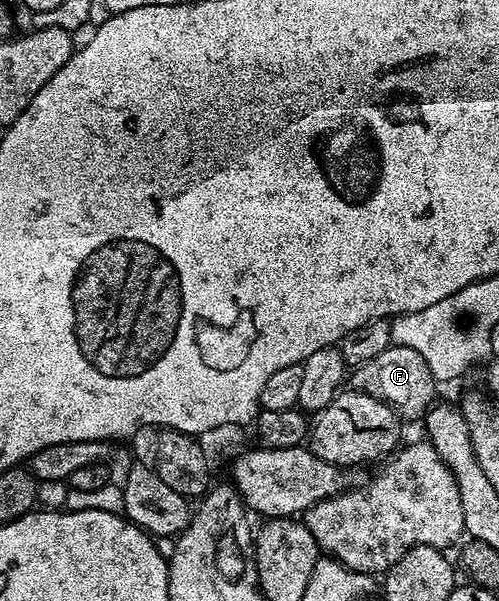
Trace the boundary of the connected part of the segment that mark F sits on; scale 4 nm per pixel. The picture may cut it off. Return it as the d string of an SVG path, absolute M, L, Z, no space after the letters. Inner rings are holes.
M390 344L379 356L367 360L356 367L348 375L348 385L367 396L375 396L392 406L406 423L424 419L430 406L438 397L439 383L431 376L431 368L427 368L427 360L415 352L415 348L403 348ZM434 397L434 398L433 398ZM409 421L409 422L408 422Z

